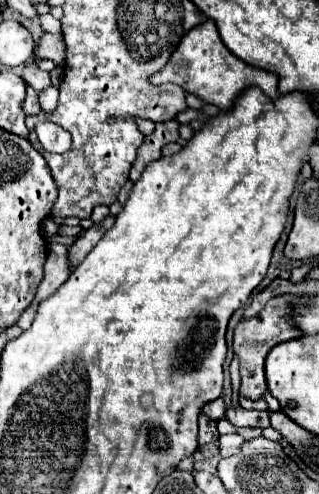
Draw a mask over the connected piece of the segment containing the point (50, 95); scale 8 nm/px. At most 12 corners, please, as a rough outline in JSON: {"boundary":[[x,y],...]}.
{"boundary":[[48,87],[40,93],[40,107],[54,111],[58,101],[58,89]]}

